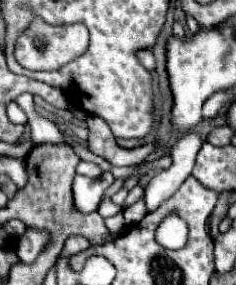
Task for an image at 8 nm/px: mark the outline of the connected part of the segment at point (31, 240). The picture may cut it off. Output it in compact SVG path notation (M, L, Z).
M28 228L16 244L16 256L18 256L20 264L34 262L38 258L38 254L48 246L48 242L52 242L52 234L48 230Z

